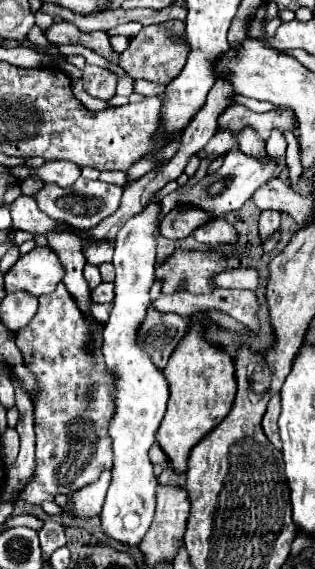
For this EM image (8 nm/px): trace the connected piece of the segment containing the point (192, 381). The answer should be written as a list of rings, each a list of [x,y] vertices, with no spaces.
[[[190,320],[188,332],[162,370],[170,386],[170,400],[166,416],[156,432],[156,442],[162,446],[176,472],[182,472],[186,468],[186,460],[194,444],[226,418],[236,396],[234,362],[226,348],[206,340],[204,332],[206,330],[202,322]]]

